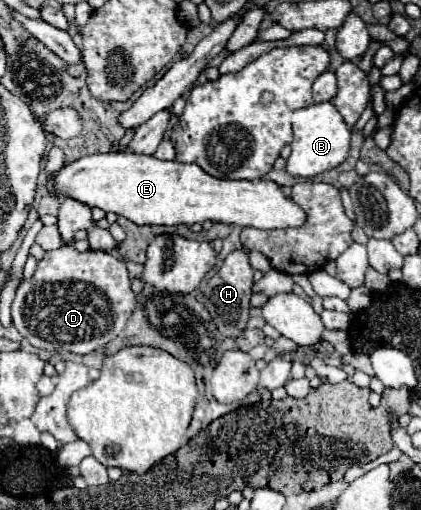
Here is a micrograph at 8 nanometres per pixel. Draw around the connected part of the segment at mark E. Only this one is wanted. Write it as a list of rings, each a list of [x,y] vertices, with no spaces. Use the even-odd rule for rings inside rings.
[[[108,152],[108,154],[92,154],[78,158],[74,162],[64,164],[54,176],[50,176],[52,192],[60,198],[74,198],[90,208],[102,208],[104,212],[114,212],[118,216],[128,218],[134,224],[188,224],[194,222],[224,222],[224,224],[236,224],[236,226],[252,226],[260,230],[272,230],[272,228],[288,228],[288,226],[300,226],[304,224],[306,216],[304,210],[280,190],[278,184],[270,180],[220,180],[214,176],[208,176],[198,164],[182,164],[182,162],[166,162],[158,160],[154,156],[134,154],[134,152]]]

